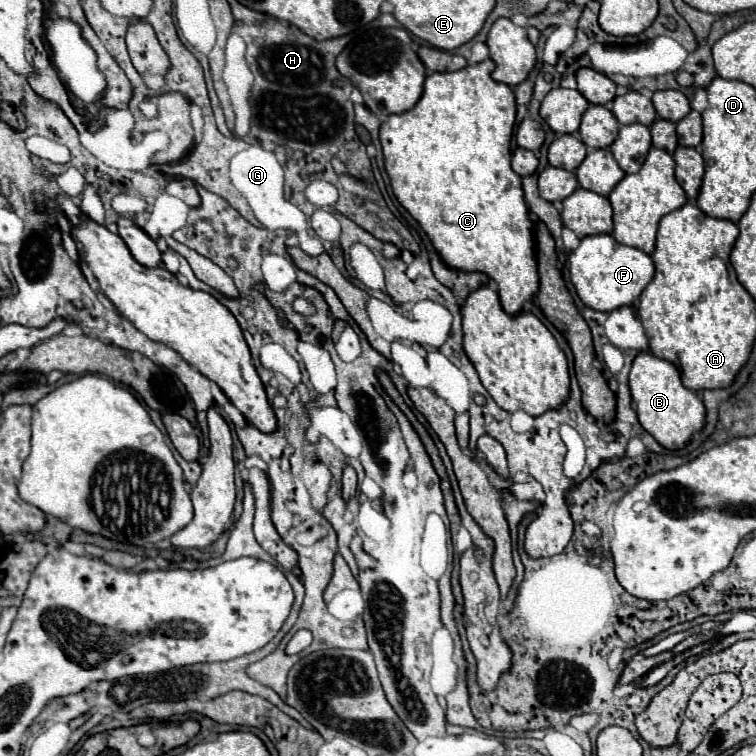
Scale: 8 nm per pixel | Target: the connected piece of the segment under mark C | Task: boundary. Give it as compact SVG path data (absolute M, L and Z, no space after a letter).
M484 60L476 66L466 66L458 72L428 74L428 78L424 82L424 94L418 100L418 104L408 112L388 116L386 122L380 126L380 142L382 142L382 150L384 150L384 162L386 162L386 172L390 176L392 192L396 194L400 204L410 212L410 216L428 234L428 238L432 240L432 244L438 250L438 254L442 256L442 260L446 260L446 264L450 264L452 268L458 268L462 272L482 272L488 278L492 278L498 286L498 296L500 296L500 304L502 304L504 312L510 316L516 316L522 312L522 306L538 294L540 278L538 278L538 264L536 264L536 254L534 254L534 234L532 234L534 226L532 226L528 206L524 200L522 178L510 168L510 142L512 142L512 132L514 132L514 122L516 122L516 100L514 100L514 92L510 86L498 84L492 80L492 76L490 76L492 70L494 70L494 62Z

